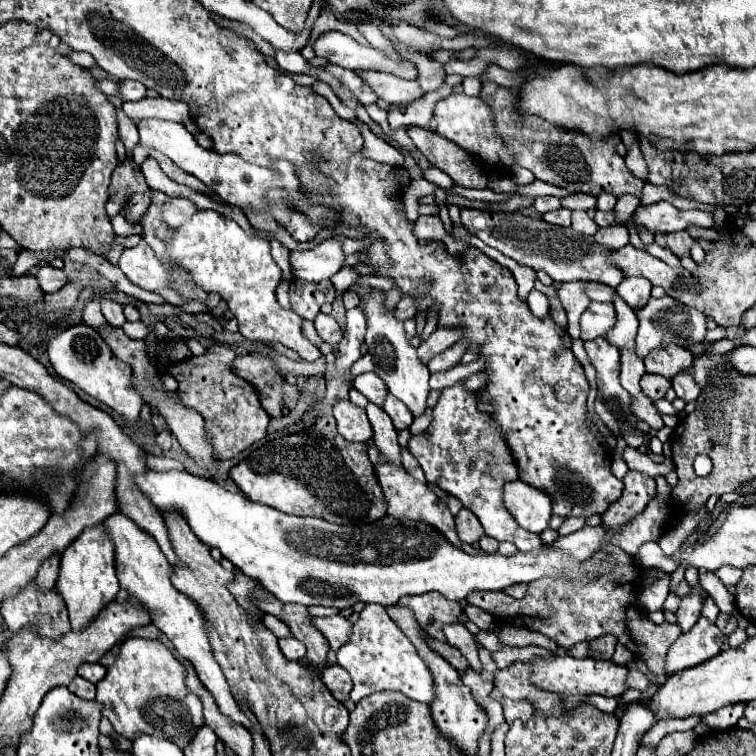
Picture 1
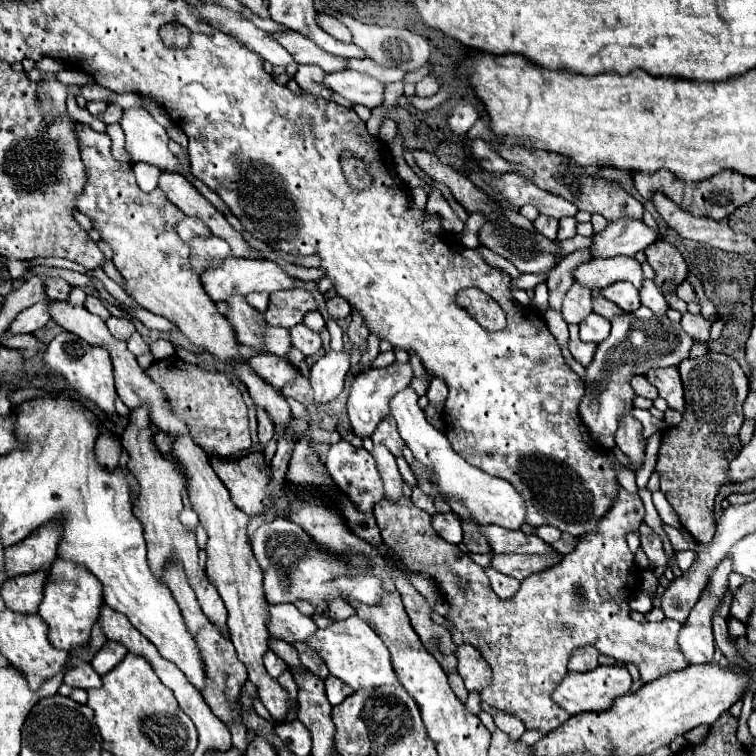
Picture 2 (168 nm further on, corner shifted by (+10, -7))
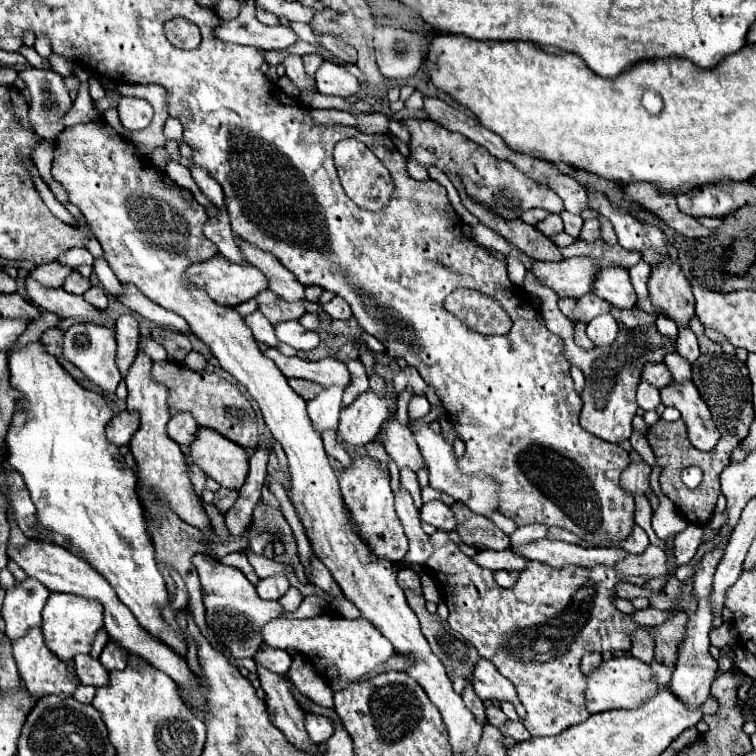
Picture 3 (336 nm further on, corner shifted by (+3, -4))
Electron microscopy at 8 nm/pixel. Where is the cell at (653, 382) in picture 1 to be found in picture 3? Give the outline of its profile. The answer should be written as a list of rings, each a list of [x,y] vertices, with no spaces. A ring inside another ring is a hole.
[[[649,363],[647,367],[643,367],[641,377],[651,385],[655,385],[657,389],[663,389],[671,381],[671,373],[665,367],[665,363]]]

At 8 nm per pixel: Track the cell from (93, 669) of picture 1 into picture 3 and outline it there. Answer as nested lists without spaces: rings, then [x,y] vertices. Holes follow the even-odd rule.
[[[75,655],[75,675],[79,677],[81,685],[103,687],[109,683],[107,669],[91,655]]]

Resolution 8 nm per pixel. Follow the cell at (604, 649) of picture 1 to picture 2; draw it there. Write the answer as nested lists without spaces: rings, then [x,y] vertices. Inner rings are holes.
[[[594,646],[578,648],[572,654],[570,662],[568,662],[568,670],[572,670],[572,672],[588,672],[588,670],[594,670],[598,666],[598,656],[600,656],[600,652]]]

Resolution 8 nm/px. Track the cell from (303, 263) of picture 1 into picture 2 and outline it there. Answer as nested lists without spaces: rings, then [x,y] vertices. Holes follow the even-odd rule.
[[[224,258],[220,266],[212,266],[212,270],[206,270],[204,276],[200,276],[202,286],[206,294],[214,302],[226,302],[230,296],[246,296],[250,292],[266,292],[272,294],[276,290],[288,290],[294,288],[294,278],[290,278],[278,264],[270,260],[250,260],[250,258]]]

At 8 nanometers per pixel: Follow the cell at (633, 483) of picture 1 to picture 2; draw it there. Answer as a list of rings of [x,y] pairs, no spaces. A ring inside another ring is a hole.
[[[620,488],[620,496],[616,504],[610,508],[610,512],[602,518],[596,532],[584,534],[582,542],[574,548],[574,552],[566,554],[560,564],[542,570],[540,574],[532,574],[526,580],[522,580],[520,590],[516,596],[508,600],[500,600],[494,590],[490,588],[488,576],[484,574],[484,568],[474,564],[468,554],[464,554],[456,544],[450,544],[442,540],[434,528],[430,526],[430,514],[416,508],[412,500],[400,498],[396,504],[382,498],[376,508],[374,516],[382,534],[384,544],[388,544],[408,566],[432,566],[436,570],[436,582],[440,588],[440,594],[444,594],[444,600],[450,604],[448,610],[448,624],[452,640],[456,646],[460,644],[472,644],[480,654],[486,658],[486,662],[492,668],[492,684],[480,692],[482,700],[498,710],[512,710],[528,730],[538,730],[542,734],[548,734],[562,726],[570,714],[560,708],[556,702],[552,702],[552,690],[560,684],[560,678],[564,678],[566,664],[572,656],[572,652],[580,646],[596,646],[600,654],[612,656],[618,662],[634,662],[640,668],[640,676],[644,682],[652,682],[664,674],[678,672],[688,666],[688,660],[680,654],[678,644],[678,630],[680,622],[676,620],[662,620],[662,622],[634,622],[630,618],[630,606],[628,606],[628,592],[636,584],[636,564],[634,554],[630,552],[624,536],[630,530],[638,530],[638,526],[644,520],[644,504],[638,494],[628,494],[624,488]],[[456,578],[462,582],[468,582],[468,590],[460,590],[456,586]]]

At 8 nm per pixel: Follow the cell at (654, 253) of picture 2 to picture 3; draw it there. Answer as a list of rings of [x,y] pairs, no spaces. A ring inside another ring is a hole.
[[[669,255],[653,267],[647,287],[655,307],[659,307],[659,311],[663,311],[667,317],[675,319],[679,327],[687,325],[695,315],[691,285],[683,275],[681,265],[677,261],[671,261]]]

